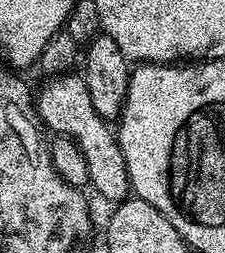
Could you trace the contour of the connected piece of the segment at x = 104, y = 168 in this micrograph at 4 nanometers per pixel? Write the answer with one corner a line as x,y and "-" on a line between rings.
62,72
54,78
42,91
36,94
36,109
39,119
47,131
53,132
62,126
61,133
84,152
88,160
89,185
110,204
126,201
131,193
128,164
124,164
124,152
118,143
118,135
111,123
101,118
92,106
88,85
83,75
78,72

